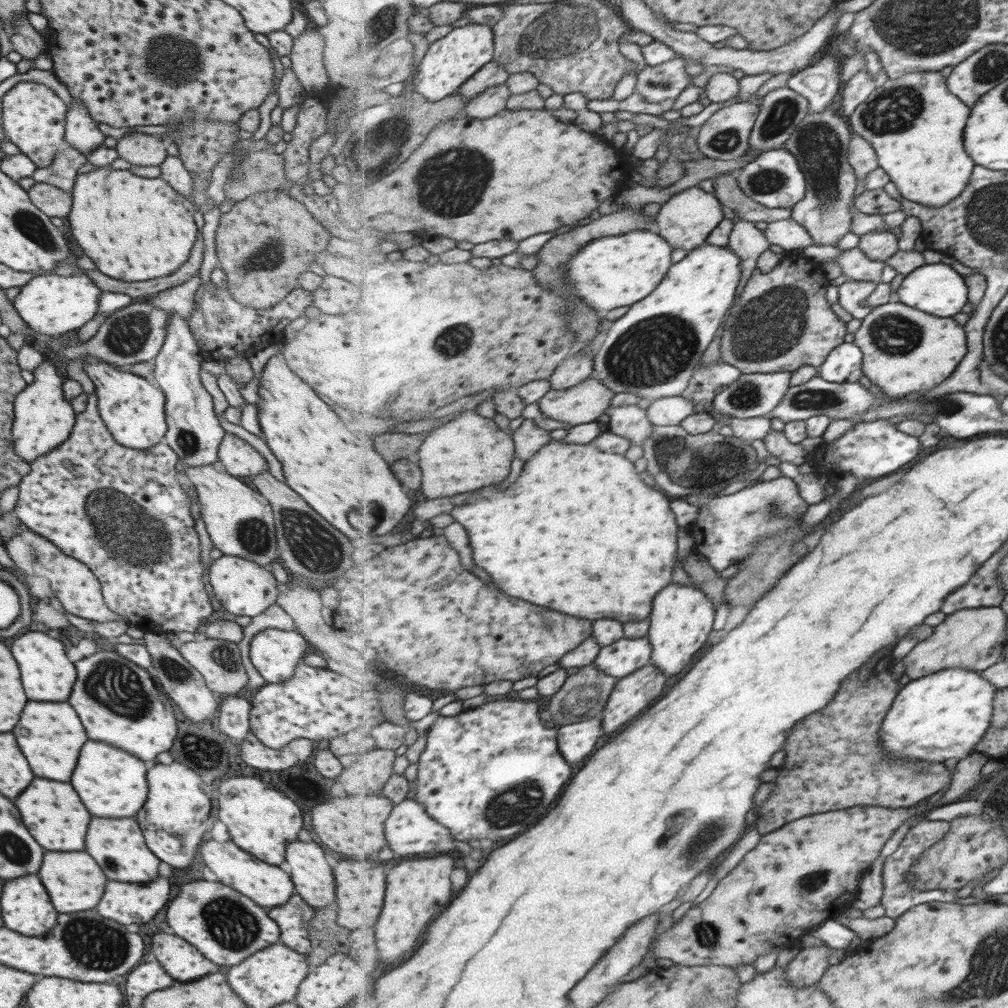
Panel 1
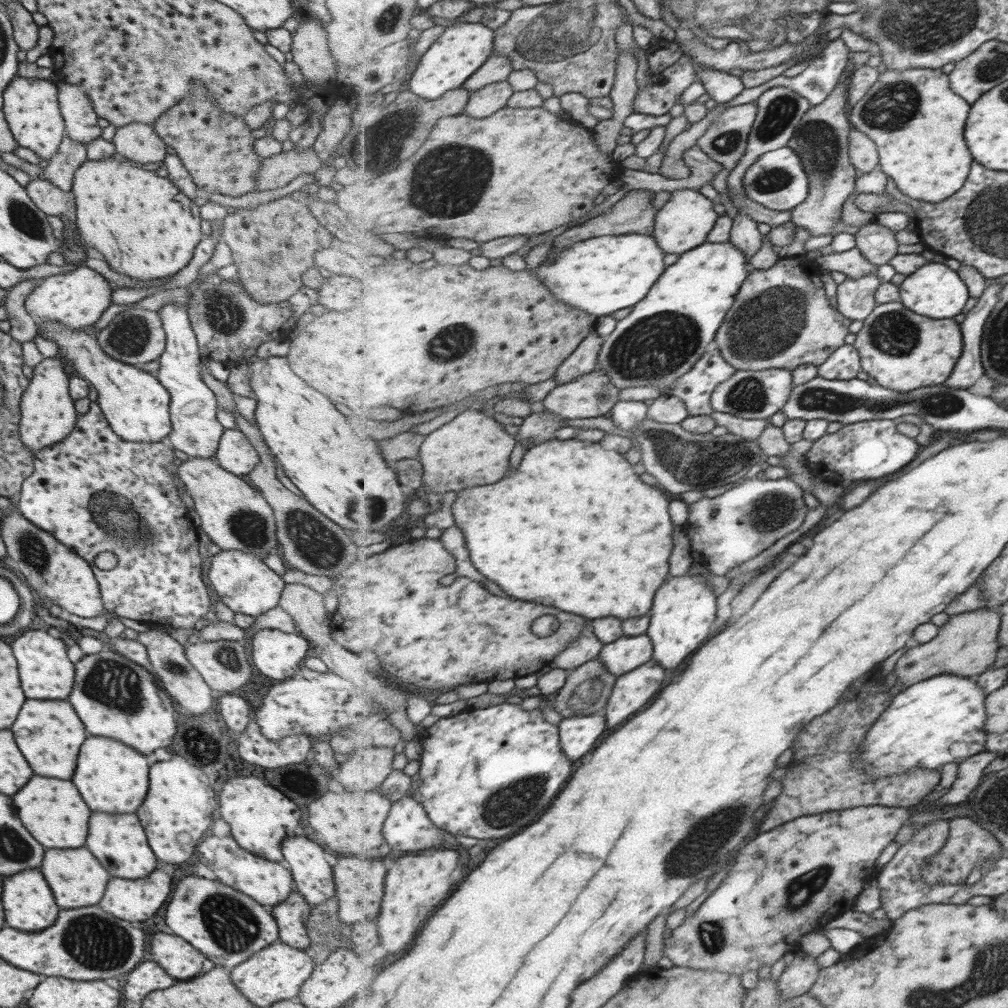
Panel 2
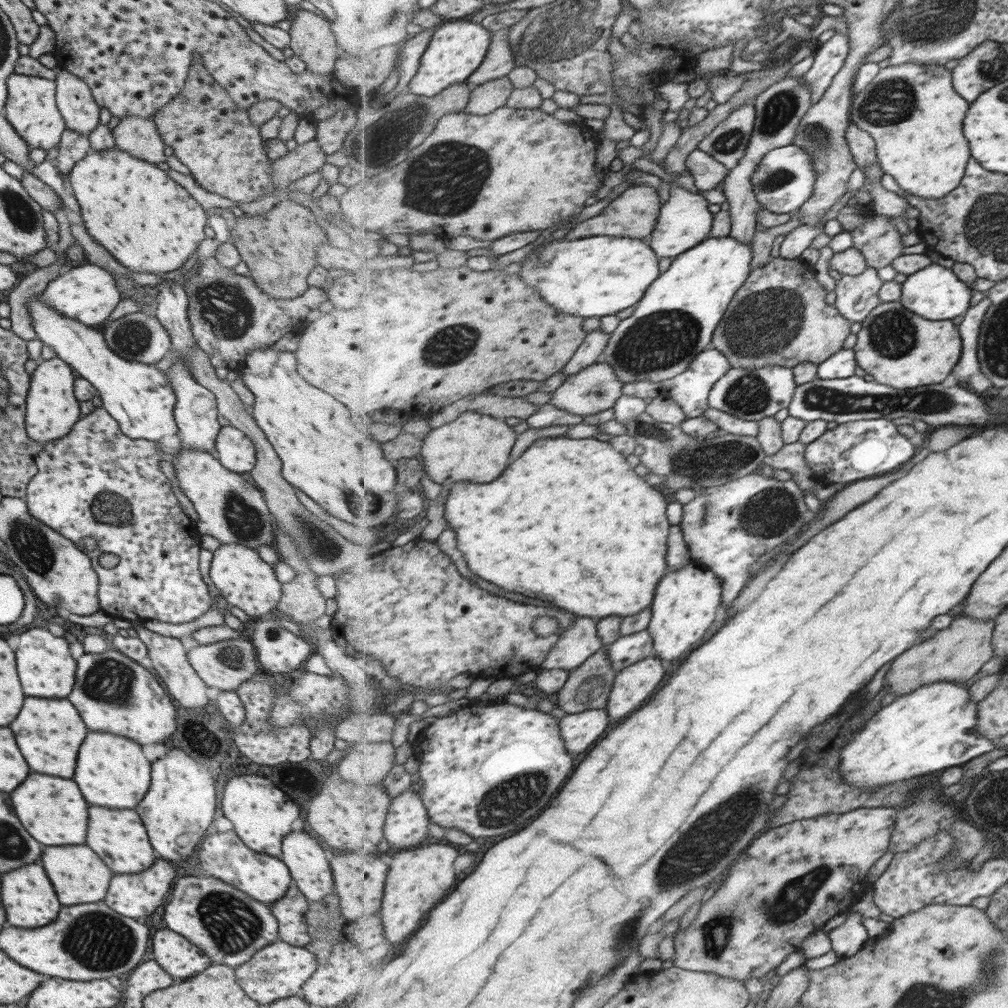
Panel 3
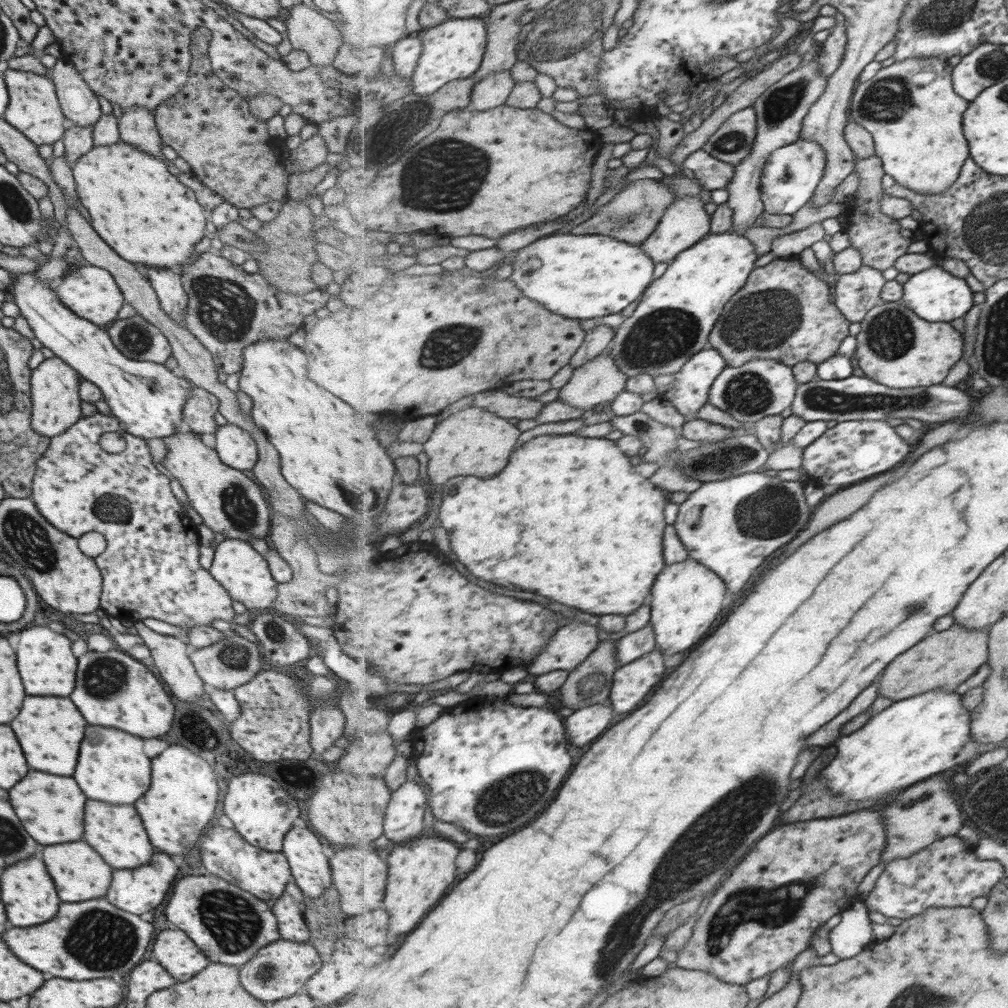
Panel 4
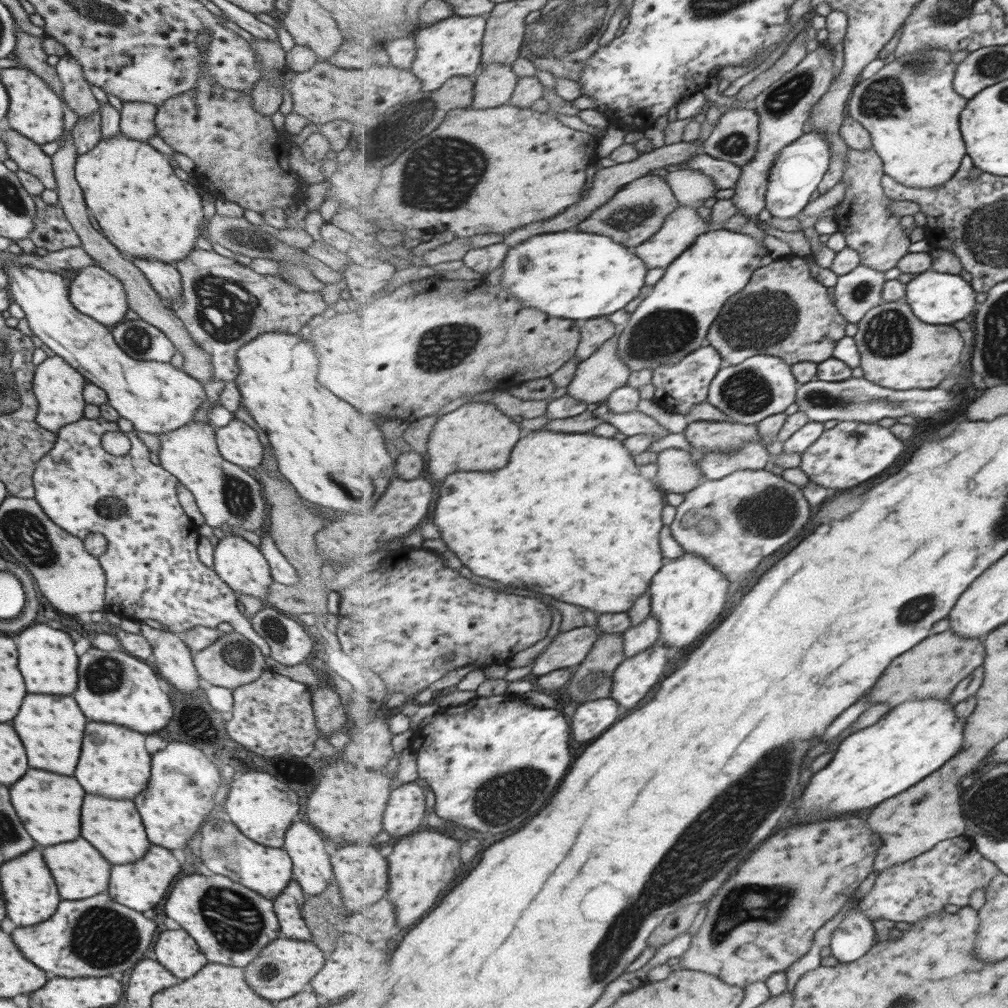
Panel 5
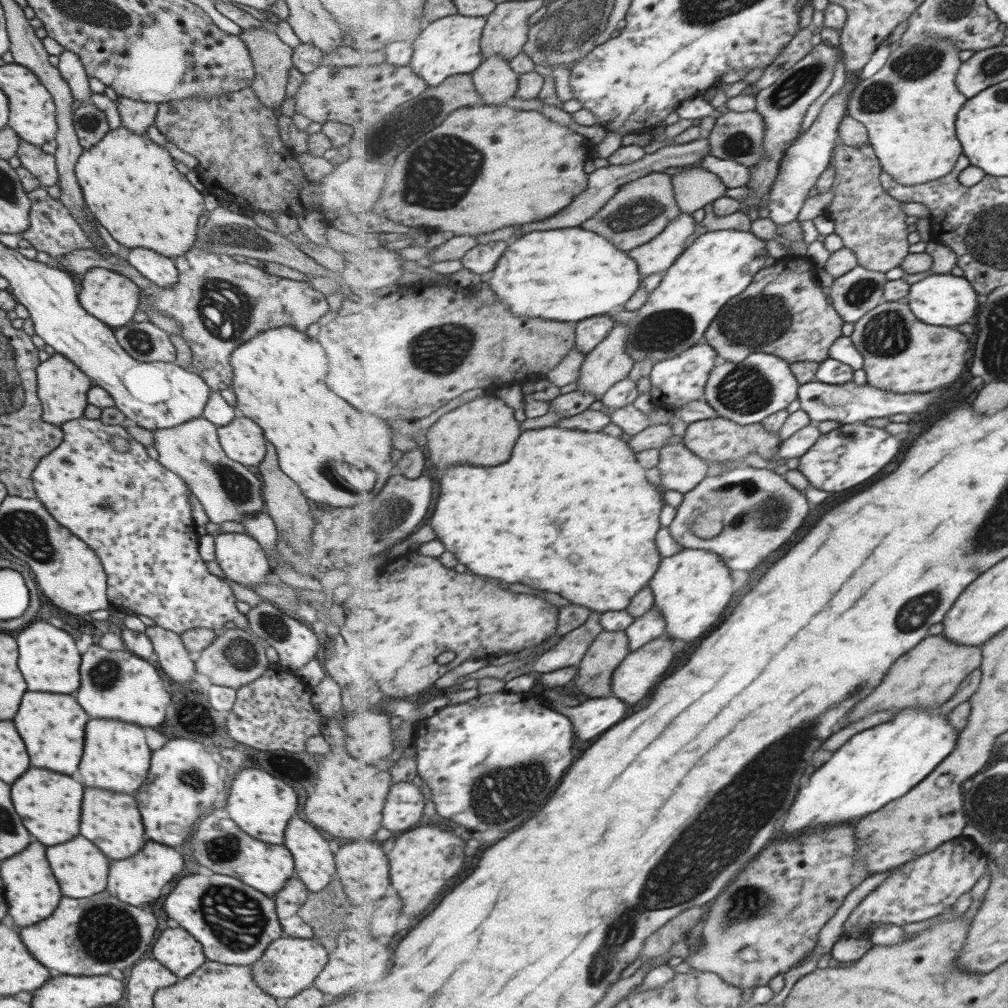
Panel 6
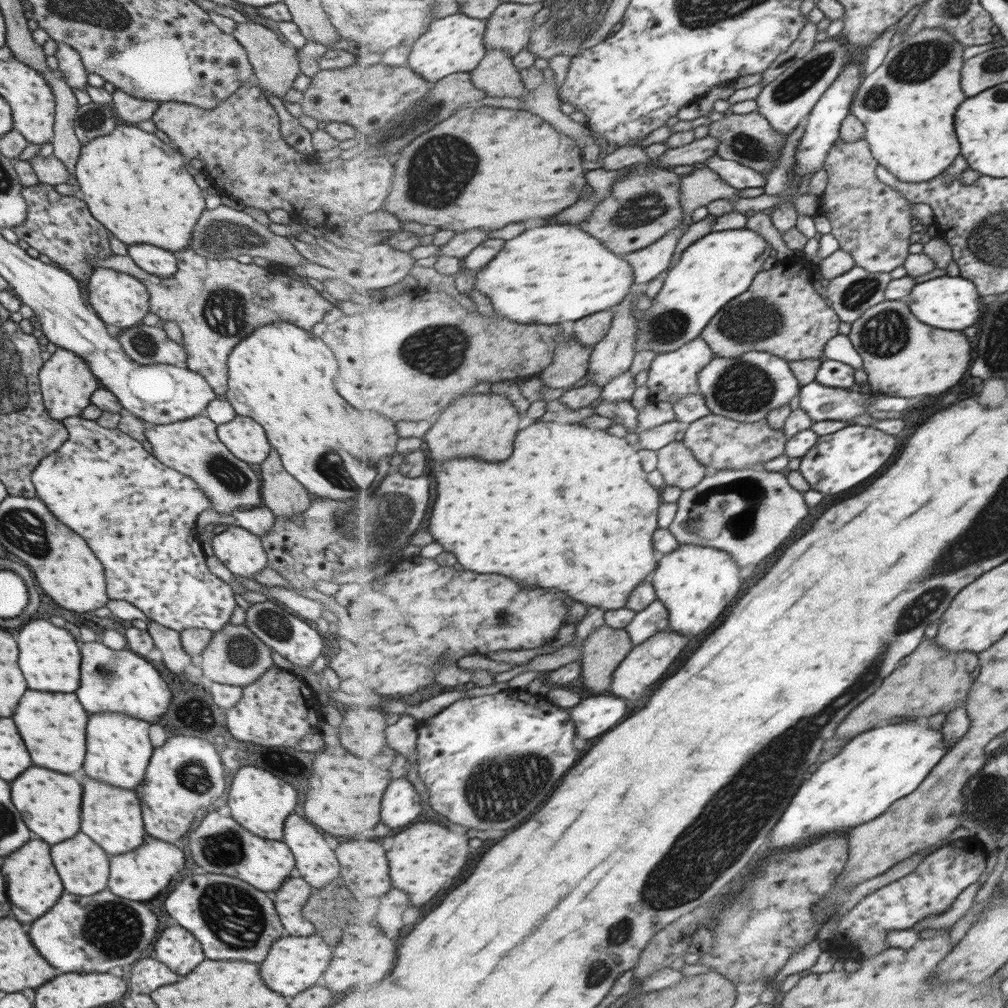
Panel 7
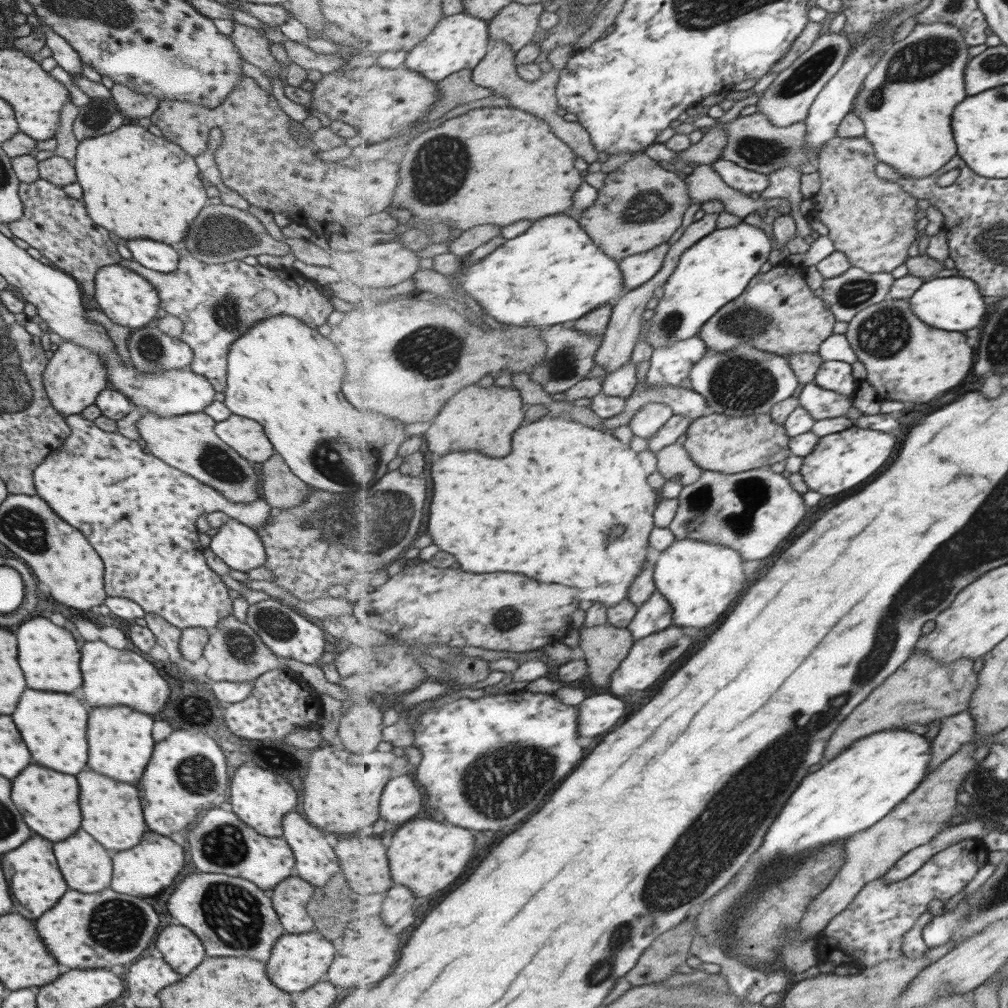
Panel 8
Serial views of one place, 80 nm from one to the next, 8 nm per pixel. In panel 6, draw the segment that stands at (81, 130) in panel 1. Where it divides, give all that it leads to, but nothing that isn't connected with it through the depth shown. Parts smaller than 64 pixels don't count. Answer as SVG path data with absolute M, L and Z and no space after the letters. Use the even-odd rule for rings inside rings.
M64 49L58 56L59 62L56 68L58 74L67 83L71 96L74 100L81 100L80 105L91 103L88 77L85 75L77 54Z

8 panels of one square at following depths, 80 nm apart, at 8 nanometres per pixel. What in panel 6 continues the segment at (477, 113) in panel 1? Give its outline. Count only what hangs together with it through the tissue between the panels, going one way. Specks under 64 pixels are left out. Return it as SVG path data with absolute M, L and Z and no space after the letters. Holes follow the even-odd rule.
M505 57L485 59L482 66L472 75L481 103L499 105L518 93L520 75Z

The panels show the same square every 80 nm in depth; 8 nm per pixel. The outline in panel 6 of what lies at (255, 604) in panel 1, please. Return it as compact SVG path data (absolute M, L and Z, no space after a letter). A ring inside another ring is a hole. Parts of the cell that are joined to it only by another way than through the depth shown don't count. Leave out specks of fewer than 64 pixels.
M222 533L214 534L214 560L222 570L225 578L242 584L252 589L255 584L264 582L264 576L271 571L268 564L268 557L259 543L251 536L241 533Z

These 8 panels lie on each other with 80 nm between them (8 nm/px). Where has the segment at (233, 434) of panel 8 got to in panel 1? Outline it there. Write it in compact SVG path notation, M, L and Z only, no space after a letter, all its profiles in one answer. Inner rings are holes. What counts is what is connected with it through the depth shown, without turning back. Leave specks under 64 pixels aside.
M224 434L217 449L217 458L223 470L237 478L254 477L268 468L260 453L233 434Z

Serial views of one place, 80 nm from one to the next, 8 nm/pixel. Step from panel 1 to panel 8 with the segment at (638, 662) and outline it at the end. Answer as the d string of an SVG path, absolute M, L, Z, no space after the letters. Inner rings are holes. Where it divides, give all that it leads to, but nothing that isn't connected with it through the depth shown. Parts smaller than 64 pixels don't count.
M657 590L643 606L638 608L628 629L635 640L641 640L650 634L669 629L673 624L674 606L671 606L671 602Z

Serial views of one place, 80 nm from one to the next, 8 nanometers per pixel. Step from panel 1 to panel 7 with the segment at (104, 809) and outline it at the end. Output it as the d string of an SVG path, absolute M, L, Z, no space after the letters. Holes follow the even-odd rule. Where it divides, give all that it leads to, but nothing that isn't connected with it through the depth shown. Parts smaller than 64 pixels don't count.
M123 713L91 714L87 720L87 730L85 730L87 752L85 752L83 772L111 786L133 790L143 780L145 766L151 756L147 730L149 730L149 722L143 722Z

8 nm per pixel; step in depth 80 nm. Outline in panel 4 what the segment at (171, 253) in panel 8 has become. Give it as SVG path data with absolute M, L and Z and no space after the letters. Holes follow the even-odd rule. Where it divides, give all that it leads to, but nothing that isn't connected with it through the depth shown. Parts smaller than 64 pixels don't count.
M146 266L142 270L158 298L161 310L184 327L182 320L187 295L182 287L180 274L173 268Z

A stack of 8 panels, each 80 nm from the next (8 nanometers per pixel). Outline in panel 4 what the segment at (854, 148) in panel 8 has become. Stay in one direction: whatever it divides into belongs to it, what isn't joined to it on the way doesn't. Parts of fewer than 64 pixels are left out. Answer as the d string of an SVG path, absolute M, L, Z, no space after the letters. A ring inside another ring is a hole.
M875 154L869 158L856 158L856 162L854 172L860 178L858 188L852 196L842 201L846 208L845 216L848 217L845 232L850 236L852 247L861 251L864 265L887 270L891 266L895 267L898 259L908 253L914 239L903 236L897 219L882 212L882 198L885 192L882 178L886 175L882 158ZM857 211L859 214L855 214Z

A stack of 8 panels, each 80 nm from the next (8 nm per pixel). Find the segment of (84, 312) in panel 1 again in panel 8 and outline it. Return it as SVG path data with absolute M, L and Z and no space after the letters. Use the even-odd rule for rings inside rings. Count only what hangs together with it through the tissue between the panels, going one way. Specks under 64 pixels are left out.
M118 264L102 266L95 273L94 300L101 312L115 324L127 326L131 330L151 325L159 310L159 297L155 287L151 286L140 274Z

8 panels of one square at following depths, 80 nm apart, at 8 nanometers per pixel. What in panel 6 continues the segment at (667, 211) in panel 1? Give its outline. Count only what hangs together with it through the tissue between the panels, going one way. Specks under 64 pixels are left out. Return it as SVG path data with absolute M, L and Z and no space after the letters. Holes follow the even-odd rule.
M682 212L657 238L628 251L630 257L638 262L642 278L667 272L687 248L687 239L697 230L697 226L699 224L691 213Z

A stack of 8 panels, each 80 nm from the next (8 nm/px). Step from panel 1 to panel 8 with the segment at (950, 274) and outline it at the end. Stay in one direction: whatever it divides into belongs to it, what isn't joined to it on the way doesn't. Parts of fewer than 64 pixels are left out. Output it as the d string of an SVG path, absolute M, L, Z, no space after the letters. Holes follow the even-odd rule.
M961 275L938 277L923 283L923 286L909 298L911 308L923 322L951 332L967 332L983 324L987 314L987 304L978 283Z

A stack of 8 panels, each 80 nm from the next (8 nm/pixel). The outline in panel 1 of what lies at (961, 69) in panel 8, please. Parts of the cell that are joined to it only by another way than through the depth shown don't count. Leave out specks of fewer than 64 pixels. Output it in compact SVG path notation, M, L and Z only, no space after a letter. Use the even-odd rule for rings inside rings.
M915 72L887 80L877 87L851 116L853 131L866 138L877 151L880 167L895 182L906 199L929 208L941 208L954 201L967 188L975 162L965 150L963 134L971 108L949 92L947 79L939 72Z

